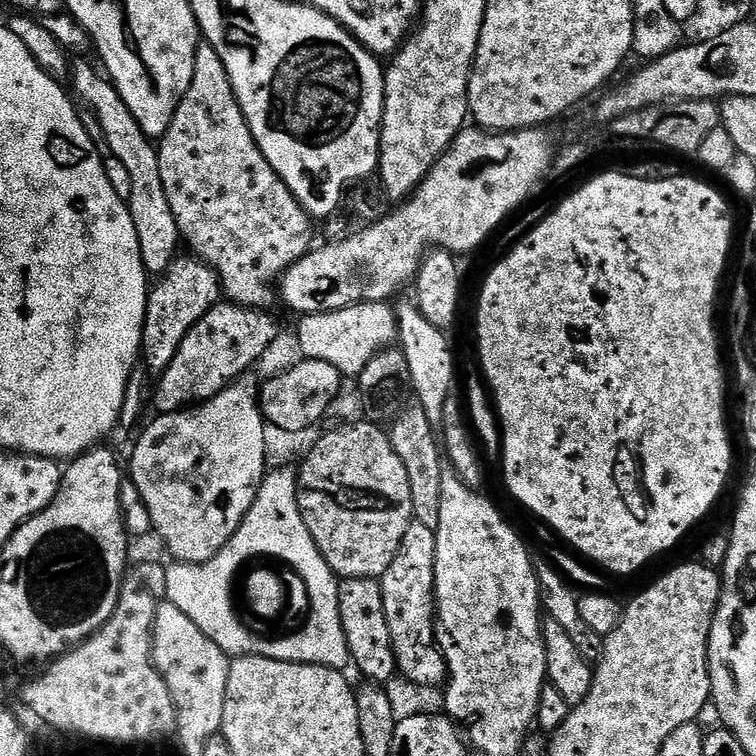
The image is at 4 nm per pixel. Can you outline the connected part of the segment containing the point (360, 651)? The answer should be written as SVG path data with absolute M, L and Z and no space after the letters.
M344 580L340 584L340 621L342 630L346 638L346 646L351 663L356 664L356 668L365 677L365 681L371 682L377 686L387 685L387 680L392 675L397 675L398 665L396 663L396 653L392 651L392 632L386 622L386 614L382 606L382 594L380 586L374 580Z

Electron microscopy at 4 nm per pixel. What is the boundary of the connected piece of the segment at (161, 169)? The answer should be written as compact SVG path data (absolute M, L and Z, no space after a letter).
M197 51L194 78L182 93L176 113L159 144L160 157L156 160L155 172L158 188L164 203L172 211L176 231L183 243L185 240L192 247L193 257L204 259L203 263L218 277L219 287L220 284L224 287L228 295L225 297L231 303L249 310L263 309L263 304L271 302L272 294L274 298L273 285L313 247L313 221L288 193L288 187L276 177L276 172L265 162L264 155L256 149L216 52Z

